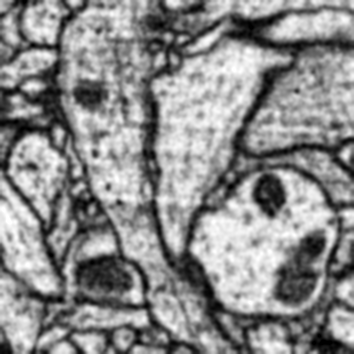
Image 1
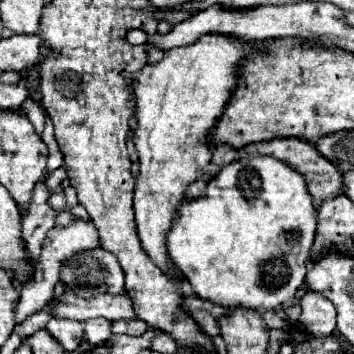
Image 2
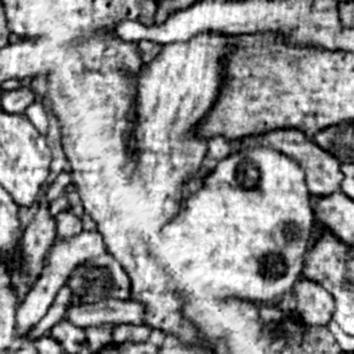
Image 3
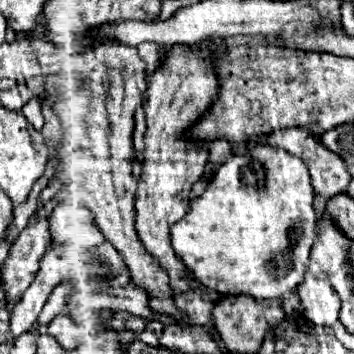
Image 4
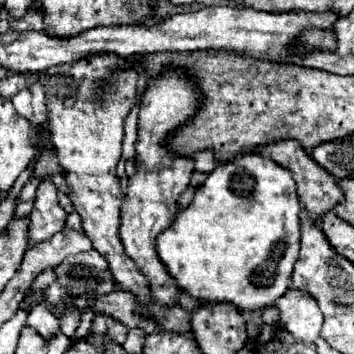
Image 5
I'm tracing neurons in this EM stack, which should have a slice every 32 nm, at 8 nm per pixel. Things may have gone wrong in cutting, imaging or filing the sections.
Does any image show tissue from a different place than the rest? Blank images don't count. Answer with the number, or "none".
none

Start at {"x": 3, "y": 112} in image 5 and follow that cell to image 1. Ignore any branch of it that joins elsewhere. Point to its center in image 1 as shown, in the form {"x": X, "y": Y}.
{"x": 37, "y": 169}

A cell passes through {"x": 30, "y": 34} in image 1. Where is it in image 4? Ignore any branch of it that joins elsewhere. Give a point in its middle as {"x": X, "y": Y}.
{"x": 20, "y": 0}

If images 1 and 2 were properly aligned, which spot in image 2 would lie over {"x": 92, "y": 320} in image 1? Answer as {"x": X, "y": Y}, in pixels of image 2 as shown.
{"x": 69, "y": 310}

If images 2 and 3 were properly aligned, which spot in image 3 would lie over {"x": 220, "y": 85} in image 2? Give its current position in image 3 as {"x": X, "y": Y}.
{"x": 216, "y": 79}

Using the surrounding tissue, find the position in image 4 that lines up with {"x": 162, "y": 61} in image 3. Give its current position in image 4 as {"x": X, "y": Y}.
{"x": 166, "y": 62}

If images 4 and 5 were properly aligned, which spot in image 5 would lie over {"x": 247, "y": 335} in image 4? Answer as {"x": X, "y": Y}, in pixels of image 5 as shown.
{"x": 226, "y": 347}

